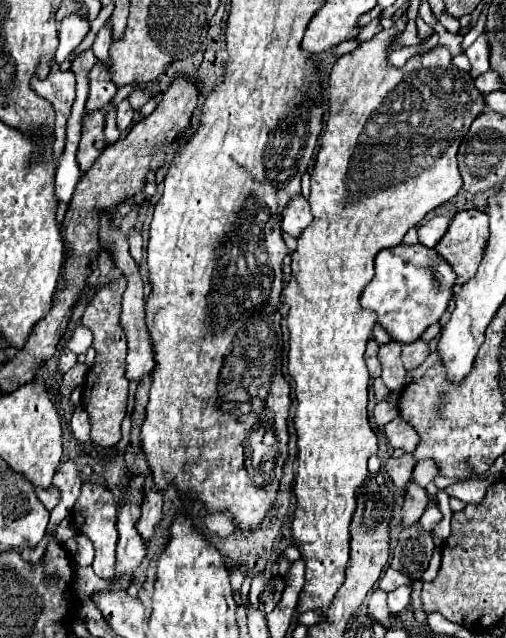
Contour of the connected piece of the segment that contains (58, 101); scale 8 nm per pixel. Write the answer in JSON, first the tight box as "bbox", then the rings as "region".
{"bbox":[33,62,75,162],"region":[[[53,62],[51,72],[45,80],[33,78],[33,90],[51,102],[55,110],[55,142],[53,142],[53,160],[59,162],[65,148],[65,126],[75,100],[75,74],[61,72],[61,68]]]}

